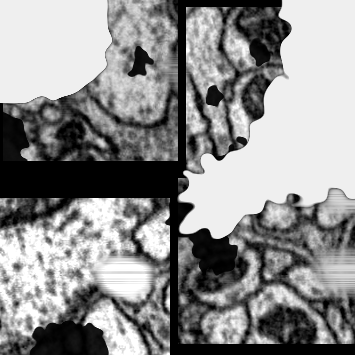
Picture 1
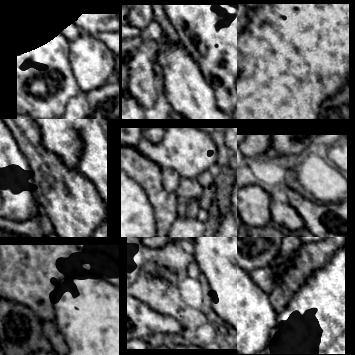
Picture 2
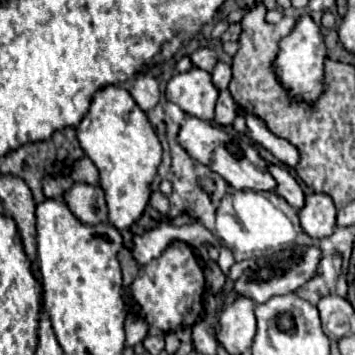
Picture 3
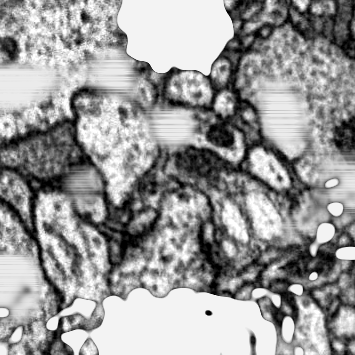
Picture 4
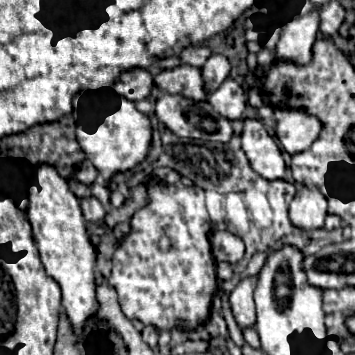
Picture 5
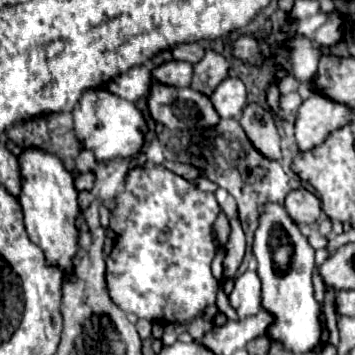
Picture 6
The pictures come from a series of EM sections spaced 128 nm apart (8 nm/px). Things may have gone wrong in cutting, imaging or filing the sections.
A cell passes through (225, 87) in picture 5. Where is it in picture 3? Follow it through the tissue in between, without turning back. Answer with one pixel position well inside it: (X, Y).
(226, 108)

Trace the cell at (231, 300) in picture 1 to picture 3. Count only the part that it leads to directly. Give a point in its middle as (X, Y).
(287, 272)

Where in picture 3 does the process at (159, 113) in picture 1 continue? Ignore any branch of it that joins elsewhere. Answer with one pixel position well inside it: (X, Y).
(301, 61)

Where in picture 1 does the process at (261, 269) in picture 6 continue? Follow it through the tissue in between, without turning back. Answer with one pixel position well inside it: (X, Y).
(285, 328)

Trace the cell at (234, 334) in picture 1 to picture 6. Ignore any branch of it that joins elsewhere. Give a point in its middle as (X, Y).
(247, 299)

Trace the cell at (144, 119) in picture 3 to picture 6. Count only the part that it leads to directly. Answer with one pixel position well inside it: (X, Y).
(110, 126)

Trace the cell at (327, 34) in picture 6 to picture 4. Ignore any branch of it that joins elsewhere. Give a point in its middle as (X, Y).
(323, 7)

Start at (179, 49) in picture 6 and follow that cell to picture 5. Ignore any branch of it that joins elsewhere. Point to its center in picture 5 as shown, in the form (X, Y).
(196, 56)

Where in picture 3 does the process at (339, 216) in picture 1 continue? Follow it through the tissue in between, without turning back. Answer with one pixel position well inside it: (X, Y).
(318, 218)

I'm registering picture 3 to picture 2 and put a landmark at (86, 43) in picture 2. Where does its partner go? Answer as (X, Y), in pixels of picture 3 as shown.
(227, 353)

